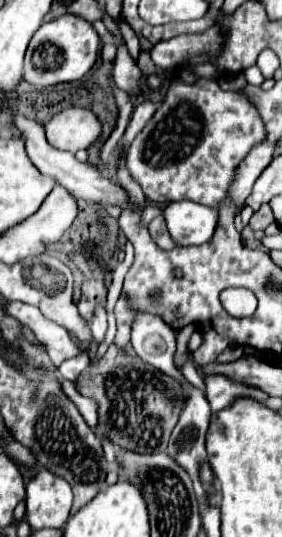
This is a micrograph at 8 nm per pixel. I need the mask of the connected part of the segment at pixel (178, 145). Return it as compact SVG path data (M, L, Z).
M197 79L195 83L173 81L155 115L135 137L127 151L127 171L137 181L145 197L157 205L189 199L213 207L213 199L225 199L227 187L233 181L235 167L245 159L249 149L265 137L265 125L257 107L245 93L223 91L215 81Z

